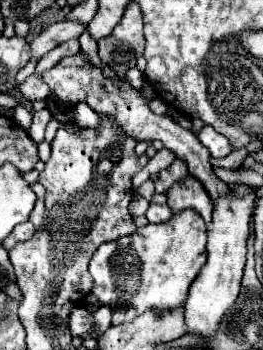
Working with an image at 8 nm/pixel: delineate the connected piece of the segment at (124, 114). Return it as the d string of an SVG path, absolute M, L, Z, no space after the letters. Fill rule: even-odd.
M82 53L74 55L74 57L64 57L58 65L54 65L52 69L42 73L44 83L50 87L50 91L64 101L64 107L74 107L78 101L86 101L96 113L102 115L110 115L118 121L118 125L134 139L138 141L156 141L160 139L164 143L164 147L172 149L176 153L176 157L184 159L188 163L188 171L198 177L202 181L202 185L206 187L206 191L210 193L212 199L226 195L228 193L228 185L224 181L220 181L214 171L212 165L208 161L210 153L208 149L196 139L196 133L192 133L190 129L180 127L176 121L172 121L166 115L154 115L148 107L148 101L140 95L140 91L136 91L134 87L130 87L126 83L126 79L120 79L120 87L116 87L110 79L106 79L102 75L102 71L94 65L90 65Z

